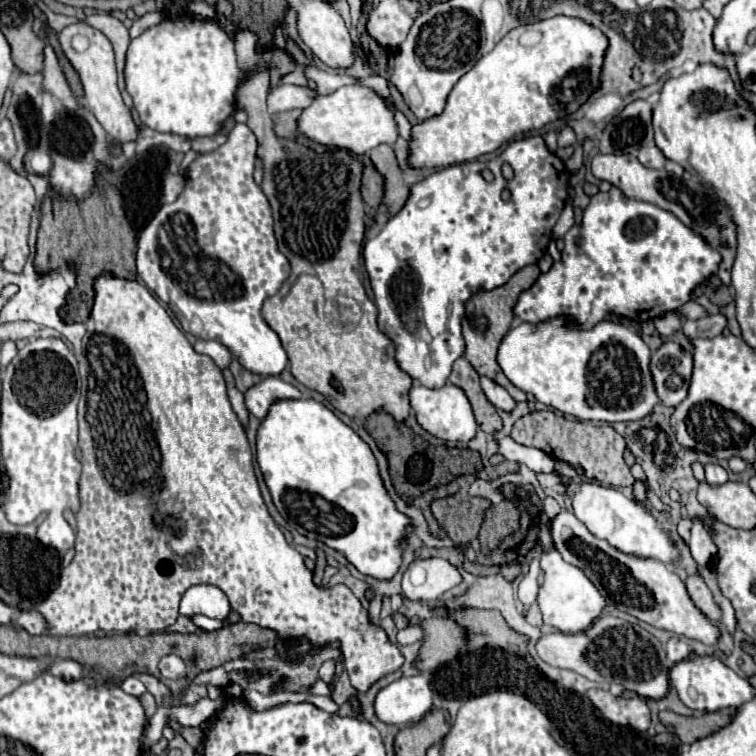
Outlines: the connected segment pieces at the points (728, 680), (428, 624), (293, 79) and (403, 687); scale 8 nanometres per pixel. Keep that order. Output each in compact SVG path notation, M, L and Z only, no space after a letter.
M703 654L703 656L677 662L669 670L669 680L671 680L671 686L679 694L679 700L691 710L715 712L721 708L737 708L755 696L755 688L751 688L751 684L745 678L737 676L729 666L725 666L719 658L711 654Z
M433 616L429 620L419 622L425 632L425 644L417 656L417 668L423 672L431 672L445 662L451 662L457 654L461 654L465 644L465 628L457 624L453 618Z
M297 68L295 72L287 74L281 82L285 82L285 84L295 84L295 86L307 86L307 84L309 84L309 80L307 80L307 76L305 76L303 68Z
M425 676L399 678L387 688L379 690L375 698L375 712L385 724L395 724L405 728L417 724L421 716L433 710L433 692Z

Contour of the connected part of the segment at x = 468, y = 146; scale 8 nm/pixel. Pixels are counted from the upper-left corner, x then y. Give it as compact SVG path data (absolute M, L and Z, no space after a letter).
M559 14L547 20L513 28L453 86L441 116L413 126L409 164L415 168L437 168L469 162L483 154L495 152L515 136L527 134L531 130L541 130L545 124L573 114L583 106L583 102L587 102L593 90L601 86L601 70L607 48L609 40L605 40L605 34L575 16Z

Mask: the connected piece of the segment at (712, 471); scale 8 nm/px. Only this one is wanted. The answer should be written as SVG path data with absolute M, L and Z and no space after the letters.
M713 464L705 466L705 482L713 488L725 484L727 482L727 470L721 466L713 466Z

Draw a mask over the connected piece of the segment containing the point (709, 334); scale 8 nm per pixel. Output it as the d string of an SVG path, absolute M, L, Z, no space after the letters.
M711 314L693 322L691 320L683 322L683 332L687 338L713 338L721 334L725 326L727 326L727 318L723 314Z

